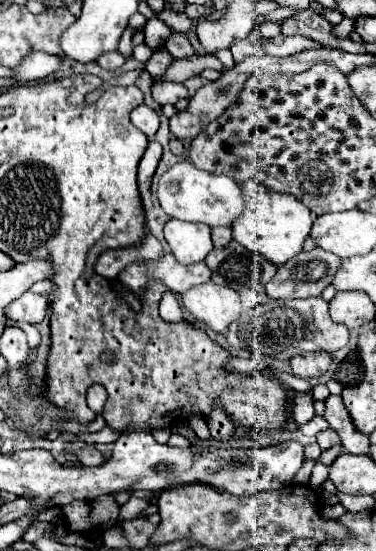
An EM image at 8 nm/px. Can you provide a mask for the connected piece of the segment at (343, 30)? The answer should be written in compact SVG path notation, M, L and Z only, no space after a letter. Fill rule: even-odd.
M343 18L339 24L335 24L335 26L331 28L331 34L333 34L335 38L347 38L347 36L351 34L351 30L353 30L353 20Z

